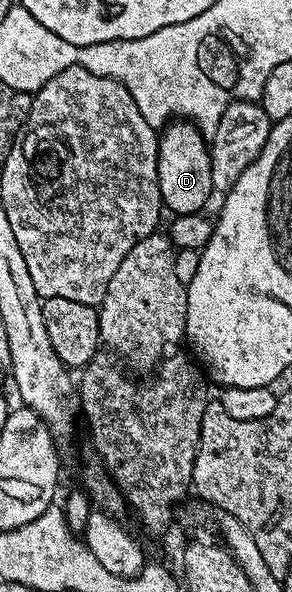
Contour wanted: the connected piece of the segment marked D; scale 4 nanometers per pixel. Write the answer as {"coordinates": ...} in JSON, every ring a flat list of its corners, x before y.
{"coordinates":[[176,119,164,126,159,134,158,187,163,208,172,215,200,213,211,197,214,197,210,179,209,142,193,122]]}

